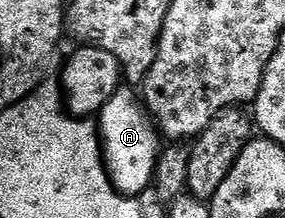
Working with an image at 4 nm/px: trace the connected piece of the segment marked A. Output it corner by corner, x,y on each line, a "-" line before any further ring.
119,87
113,98
109,98
109,102
105,102
103,109
97,113
97,123
103,146
103,163
112,186
125,196
142,196
143,191
152,187
161,151
160,133
142,95
134,87

